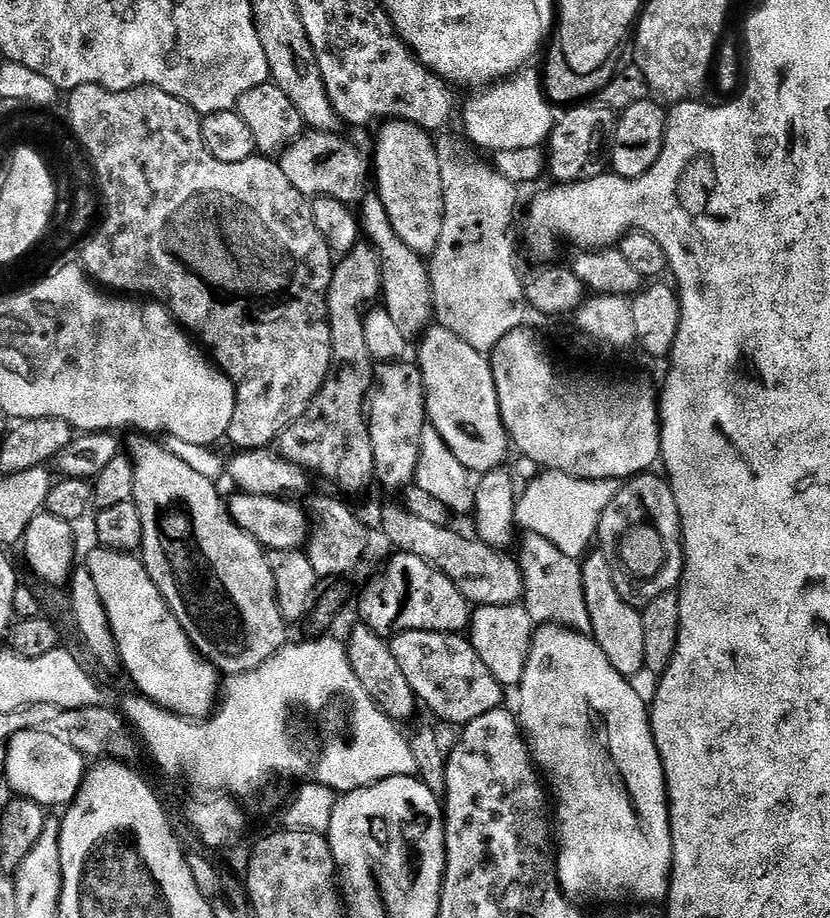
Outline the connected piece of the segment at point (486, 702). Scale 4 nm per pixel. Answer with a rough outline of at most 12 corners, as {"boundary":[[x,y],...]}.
{"boundary":[[471,639],[390,640],[417,701],[466,725],[506,695]]}

